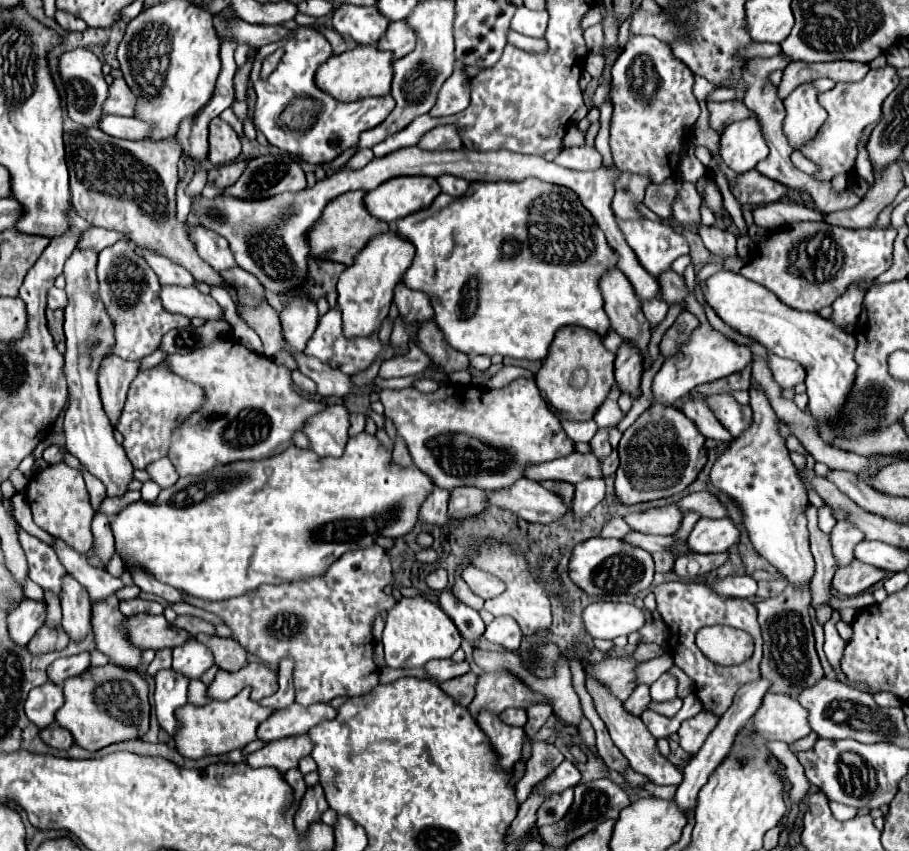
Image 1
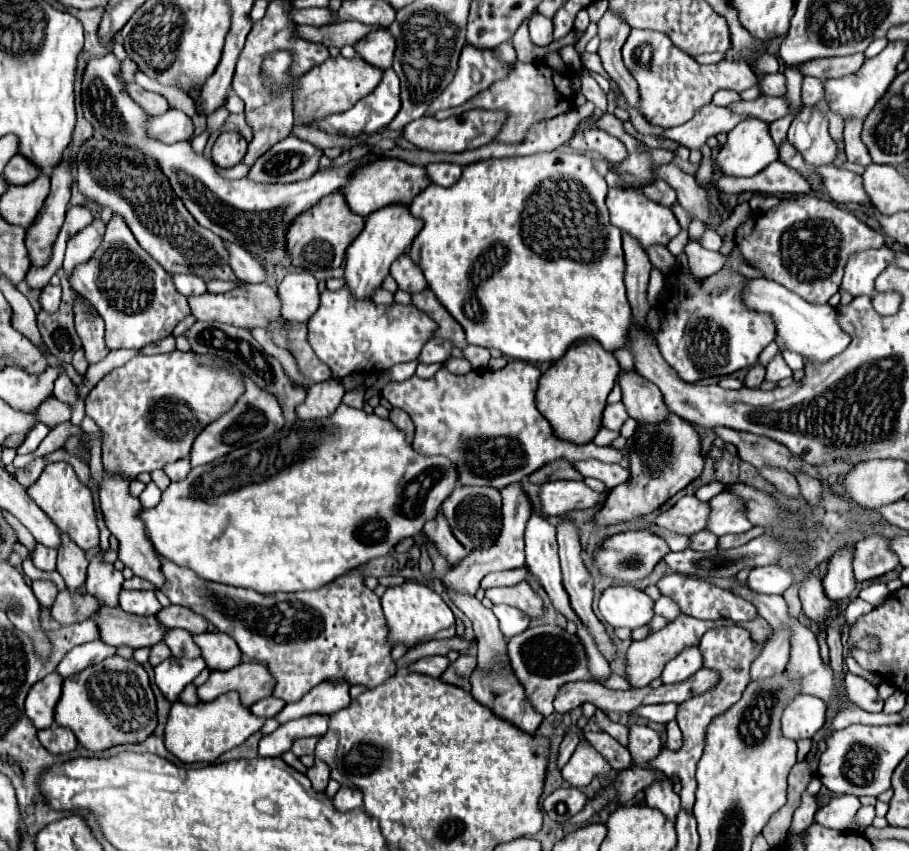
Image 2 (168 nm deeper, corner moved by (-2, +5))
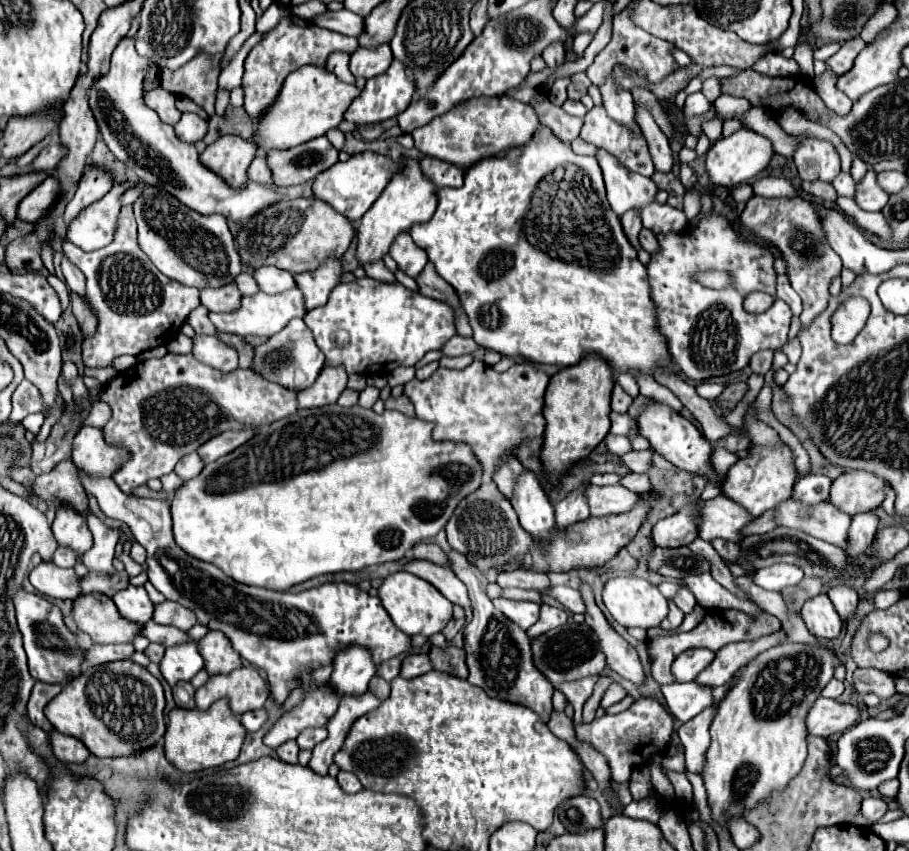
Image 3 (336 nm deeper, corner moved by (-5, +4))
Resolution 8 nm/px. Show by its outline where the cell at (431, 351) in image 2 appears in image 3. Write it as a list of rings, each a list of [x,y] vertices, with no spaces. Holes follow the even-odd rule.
[[[454,336],[446,346],[442,348],[444,356],[462,356],[462,354],[474,354],[480,346],[474,342],[474,338],[464,338],[464,336]]]

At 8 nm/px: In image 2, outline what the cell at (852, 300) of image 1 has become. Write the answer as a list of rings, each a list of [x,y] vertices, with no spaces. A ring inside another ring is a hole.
[[[889,247],[871,249],[867,253],[857,253],[847,263],[841,289],[847,291],[851,297],[871,295],[875,279],[891,263],[891,259],[893,259],[893,251]]]

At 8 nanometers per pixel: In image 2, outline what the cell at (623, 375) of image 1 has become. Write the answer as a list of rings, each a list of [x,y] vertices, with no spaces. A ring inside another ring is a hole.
[[[637,371],[621,373],[617,383],[623,391],[623,403],[635,421],[655,423],[667,417],[669,409],[663,405],[659,387],[641,377]]]

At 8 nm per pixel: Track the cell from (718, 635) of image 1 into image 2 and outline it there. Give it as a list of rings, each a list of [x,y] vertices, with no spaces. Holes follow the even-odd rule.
[[[679,615],[675,621],[671,621],[661,631],[645,637],[641,641],[633,641],[631,647],[629,647],[629,651],[627,651],[627,657],[625,657],[625,675],[627,675],[627,681],[631,683],[631,687],[645,687],[645,685],[649,685],[649,681],[653,681],[653,679],[657,679],[661,675],[661,671],[663,671],[663,667],[665,667],[665,663],[669,659],[673,659],[685,647],[698,645],[701,635],[707,629],[721,627],[721,625],[729,625],[729,621],[727,619],[719,619],[719,621],[697,621],[693,617]]]

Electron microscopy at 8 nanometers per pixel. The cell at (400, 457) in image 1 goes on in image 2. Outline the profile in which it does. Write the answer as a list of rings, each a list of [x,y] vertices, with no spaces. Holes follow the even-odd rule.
[[[393,409],[391,415],[389,415],[389,419],[391,419],[391,421],[405,433],[407,443],[411,443],[411,441],[413,441],[413,421],[409,419],[409,415],[403,413],[401,409]]]

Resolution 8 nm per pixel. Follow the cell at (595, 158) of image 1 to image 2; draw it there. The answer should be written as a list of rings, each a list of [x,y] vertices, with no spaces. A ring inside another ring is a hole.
[[[591,129],[591,131],[585,131],[581,135],[575,135],[569,141],[569,147],[575,153],[581,153],[581,155],[585,151],[595,151],[595,153],[603,155],[611,163],[619,163],[619,161],[623,161],[627,157],[627,151],[625,151],[623,143],[619,139],[607,135],[601,129]]]

